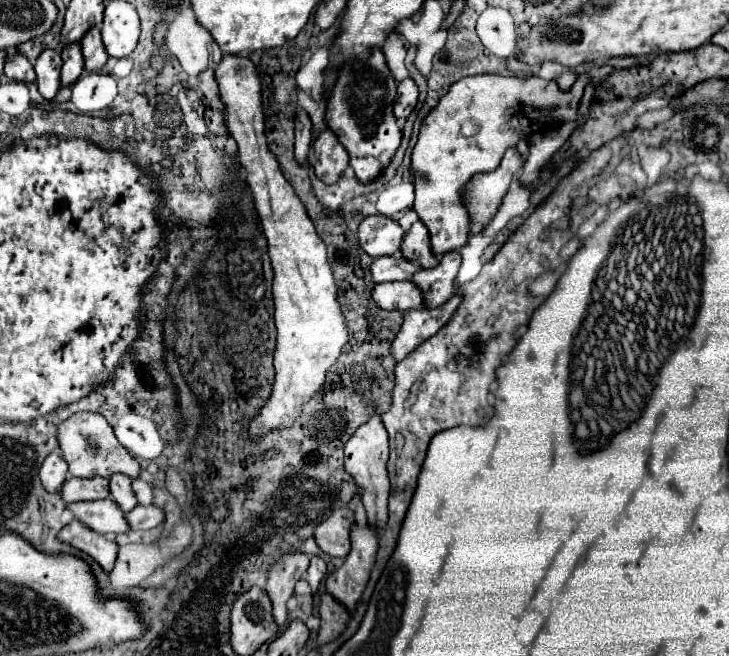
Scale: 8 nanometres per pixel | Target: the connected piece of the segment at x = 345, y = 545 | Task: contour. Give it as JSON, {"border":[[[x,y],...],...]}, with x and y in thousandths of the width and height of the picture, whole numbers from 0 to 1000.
{"border":[[[462,774],[454,780],[449,793],[432,802],[432,826],[449,848],[465,848],[473,851],[473,841],[479,841],[479,805],[484,799],[487,787],[479,774]]]}

